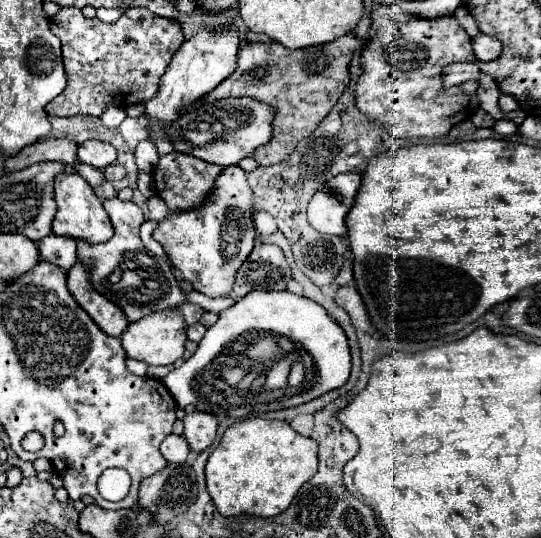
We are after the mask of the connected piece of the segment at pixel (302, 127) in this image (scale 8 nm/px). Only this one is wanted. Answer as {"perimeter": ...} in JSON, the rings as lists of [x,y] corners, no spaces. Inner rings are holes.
{"perimeter":[[[346,34],[332,44],[312,46],[304,50],[288,50],[278,42],[268,44],[246,44],[238,50],[238,68],[236,72],[224,80],[214,92],[210,92],[204,100],[220,100],[220,98],[240,98],[252,96],[256,100],[264,100],[276,108],[276,120],[272,122],[274,136],[268,144],[254,152],[254,160],[262,166],[282,162],[290,156],[296,144],[306,138],[318,124],[328,116],[332,106],[338,102],[342,92],[350,84],[350,60],[356,50],[366,46],[364,38],[354,34]]]}

